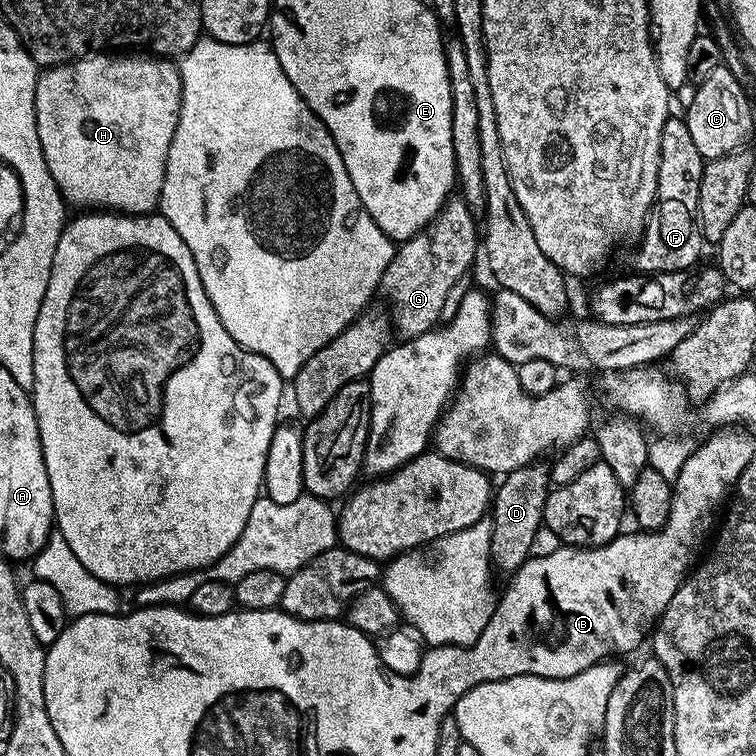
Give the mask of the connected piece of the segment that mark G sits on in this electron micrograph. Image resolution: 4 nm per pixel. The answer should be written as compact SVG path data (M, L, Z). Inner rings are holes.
M453 194L448 197L440 215L424 231L403 241L393 251L390 266L386 266L382 274L379 291L382 296L384 292L385 298L388 299L387 307L390 309L390 323L393 329L399 335L401 332L404 340L412 340L415 336L426 334L437 327L445 315L444 307L448 304L448 295L451 294L452 287L467 274L468 267L475 260L478 260L478 216L464 201L462 195Z

